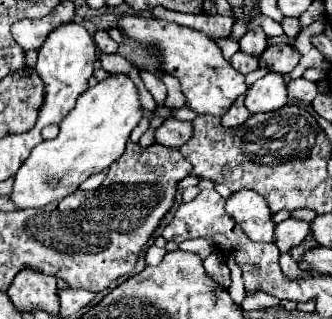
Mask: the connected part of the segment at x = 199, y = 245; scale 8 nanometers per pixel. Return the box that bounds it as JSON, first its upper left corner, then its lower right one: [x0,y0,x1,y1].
[179,238,212,260]

